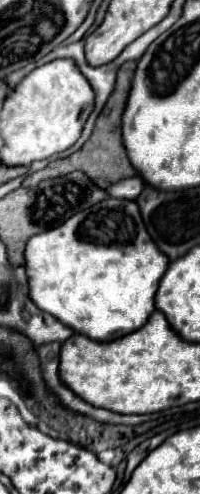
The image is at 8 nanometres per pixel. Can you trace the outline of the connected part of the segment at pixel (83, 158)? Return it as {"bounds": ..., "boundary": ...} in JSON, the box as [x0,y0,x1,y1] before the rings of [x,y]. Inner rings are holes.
{"bounds":[23,61,137,189],"boundary":[[[127,61],[119,73],[117,73],[117,83],[115,83],[115,89],[111,93],[111,97],[107,99],[101,115],[97,117],[95,121],[95,131],[91,135],[91,139],[79,149],[75,151],[73,155],[69,155],[69,159],[59,159],[59,161],[53,161],[49,163],[45,169],[37,171],[37,173],[31,173],[25,181],[23,181],[23,187],[31,187],[31,185],[37,185],[39,181],[43,179],[49,179],[49,177],[61,177],[61,175],[67,175],[71,171],[83,171],[91,181],[95,181],[97,187],[101,189],[107,189],[107,185],[115,183],[115,181],[121,181],[121,179],[127,179],[127,177],[133,177],[137,171],[131,167],[127,155],[125,155],[125,149],[121,145],[121,113],[123,113],[123,103],[127,99],[127,93],[129,93],[129,87],[131,87],[131,77],[133,77],[133,71],[135,71],[137,63],[135,61]]]}

